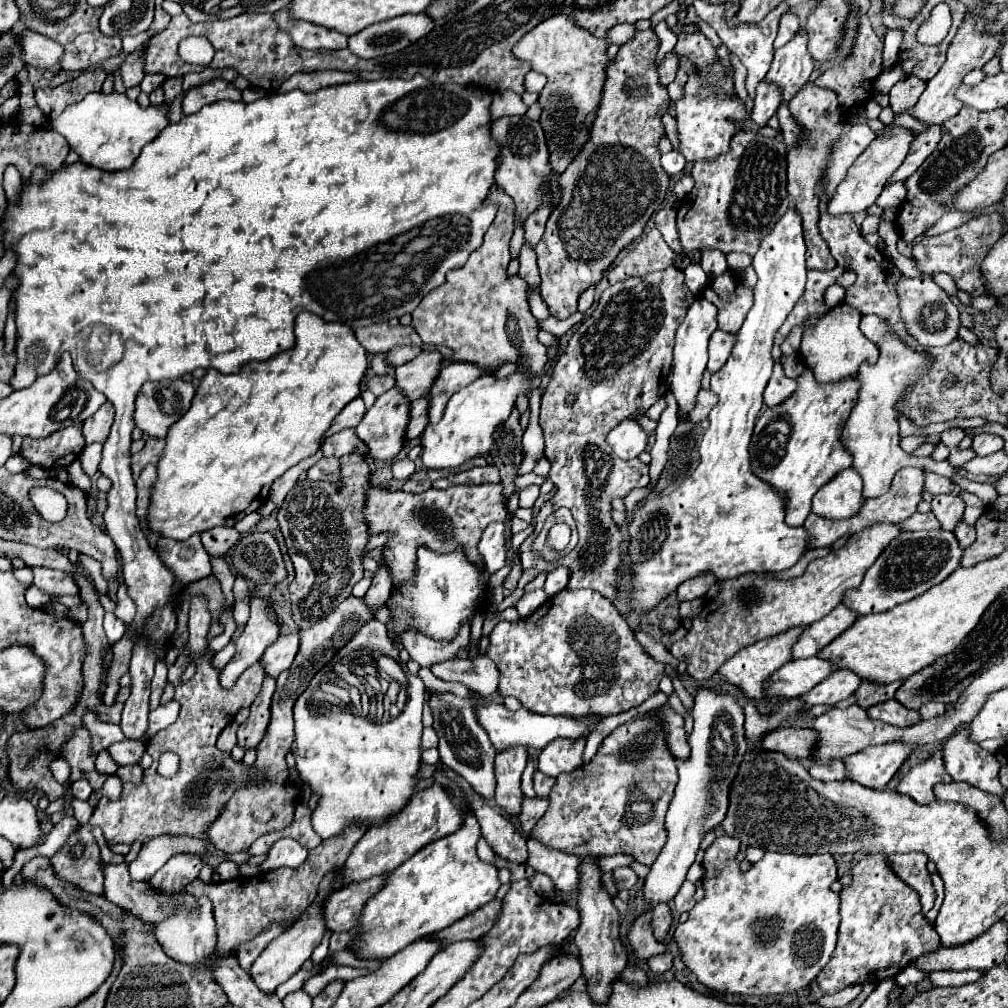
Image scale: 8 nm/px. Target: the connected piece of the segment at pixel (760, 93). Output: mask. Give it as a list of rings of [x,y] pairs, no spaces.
[[[763,79],[757,85],[757,95],[753,101],[751,119],[763,127],[775,115],[779,105],[781,105],[781,93],[777,93],[777,89],[773,89],[773,85],[765,85],[765,79]]]

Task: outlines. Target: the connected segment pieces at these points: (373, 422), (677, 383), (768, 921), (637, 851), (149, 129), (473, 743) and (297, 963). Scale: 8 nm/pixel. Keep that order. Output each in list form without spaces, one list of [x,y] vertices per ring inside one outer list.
[[[397,385],[389,391],[385,391],[381,397],[377,397],[375,405],[365,413],[363,421],[355,427],[361,441],[371,449],[373,459],[391,461],[405,449],[405,445],[407,445],[405,431],[407,431],[407,425],[411,419],[409,411],[411,411],[411,401],[409,401],[409,397],[405,397],[401,393],[401,389],[397,389]]]
[[[697,299],[689,307],[685,321],[677,329],[673,365],[671,365],[671,371],[667,375],[667,383],[669,383],[669,389],[679,405],[677,415],[683,421],[689,419],[689,411],[693,411],[695,397],[701,391],[701,375],[703,375],[705,365],[707,365],[707,343],[709,343],[709,337],[715,329],[717,329],[717,307],[709,305],[709,301],[705,301],[705,299]]]
[[[719,835],[711,847],[705,849],[701,867],[703,867],[703,889],[705,889],[705,897],[701,901],[695,903],[695,907],[689,911],[689,917],[685,923],[679,923],[675,929],[675,941],[679,943],[681,951],[683,951],[683,961],[685,965],[697,975],[697,979],[721,993],[743,993],[743,995],[773,995],[773,993],[791,993],[795,989],[801,989],[805,985],[809,985],[811,979],[817,977],[817,973],[827,965],[833,949],[835,949],[835,941],[837,941],[837,925],[839,925],[839,905],[841,899],[837,893],[831,891],[831,885],[837,881],[837,863],[833,859],[833,855],[793,855],[793,853],[771,853],[767,851],[765,857],[757,863],[751,865],[749,871],[741,871],[739,861],[737,861],[737,853],[739,853],[739,841],[735,837],[729,835]]]
[[[639,715],[607,735],[599,745],[595,757],[589,763],[581,765],[581,769],[575,769],[573,773],[561,773],[561,777],[557,777],[553,793],[549,795],[551,805],[531,829],[531,839],[541,841],[545,847],[565,851],[577,857],[585,857],[587,853],[627,853],[637,857],[639,863],[651,865],[665,845],[665,813],[677,785],[677,759],[669,753],[663,729],[665,727],[661,717]]]
[[[87,93],[83,101],[69,105],[59,117],[51,121],[51,127],[61,133],[73,151],[79,153],[81,161],[105,171],[119,171],[131,167],[139,157],[143,145],[151,143],[171,121],[169,121],[171,103],[141,107],[137,101],[127,99],[125,95],[113,93]]]
[[[449,691],[431,693],[431,709],[433,709],[433,729],[439,735],[439,755],[441,761],[455,773],[459,773],[479,795],[491,799],[495,795],[495,775],[493,775],[493,757],[495,749],[489,741],[489,735],[477,723],[473,707],[467,699],[461,699]]]
[[[305,913],[305,917],[301,917],[301,921],[295,921],[295,925],[285,931],[281,937],[277,937],[277,941],[271,941],[265,951],[259,955],[259,959],[253,963],[251,967],[251,977],[255,981],[255,985],[263,991],[263,993],[275,993],[277,985],[281,985],[283,981],[287,981],[293,973],[297,973],[301,969],[301,965],[311,957],[313,949],[321,943],[323,935],[329,929],[325,929],[325,925],[321,925],[321,917],[317,917],[317,913]]]

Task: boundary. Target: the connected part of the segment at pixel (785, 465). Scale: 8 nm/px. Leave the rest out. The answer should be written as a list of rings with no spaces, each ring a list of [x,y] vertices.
[[[805,365],[805,371],[795,381],[797,389],[791,397],[777,407],[767,407],[757,417],[749,453],[753,473],[787,493],[789,507],[785,521],[789,525],[803,525],[805,517],[811,513],[811,499],[817,489],[853,461],[853,455],[841,443],[841,427],[857,403],[861,383],[859,377],[845,377],[837,383],[819,383],[809,365]]]

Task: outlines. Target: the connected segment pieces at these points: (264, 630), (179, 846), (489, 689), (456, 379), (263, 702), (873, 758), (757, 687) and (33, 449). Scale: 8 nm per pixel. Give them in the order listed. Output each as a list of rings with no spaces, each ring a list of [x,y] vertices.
[[[255,595],[251,599],[251,617],[237,639],[237,653],[219,675],[219,681],[225,689],[229,689],[249,665],[257,663],[265,649],[279,637],[279,623],[269,613],[271,609],[273,601],[269,597]]]
[[[165,837],[153,839],[145,843],[137,855],[137,859],[129,865],[131,879],[135,881],[147,881],[169,857],[179,853],[191,853],[204,856],[206,849],[197,839],[179,839],[179,837]]]
[[[479,655],[473,661],[453,659],[453,661],[437,663],[437,665],[433,665],[431,671],[435,677],[439,677],[443,681],[459,681],[483,697],[489,697],[497,691],[499,669],[485,655]]]
[[[449,363],[447,367],[443,367],[431,389],[429,423],[437,423],[441,419],[441,413],[445,411],[445,405],[449,397],[453,397],[453,393],[461,391],[465,385],[473,383],[479,375],[487,375],[487,373],[489,373],[487,369],[469,363]]]
[[[265,675],[261,693],[257,695],[257,699],[251,705],[249,719],[243,725],[239,725],[239,731],[237,731],[239,745],[243,745],[245,749],[247,747],[257,747],[259,741],[263,739],[263,735],[267,733],[269,717],[271,717],[271,699],[273,699],[273,693],[275,693],[275,679],[269,677],[269,675]]]
[[[893,741],[893,745],[873,745],[845,759],[847,775],[865,787],[883,789],[913,749],[913,745],[901,745],[901,741]]]
[[[805,627],[801,629],[789,629],[789,633],[781,633],[781,637],[769,637],[765,641],[757,641],[745,649],[741,649],[737,655],[733,655],[717,673],[715,673],[715,679],[721,683],[721,681],[727,681],[731,685],[737,685],[745,691],[747,697],[753,697],[753,699],[761,699],[763,697],[763,687],[765,687],[765,681],[787,661],[791,661],[793,657],[793,641],[797,641],[797,637],[803,633]]]
[[[71,425],[67,429],[55,431],[47,439],[23,439],[21,457],[29,465],[37,467],[53,467],[61,459],[73,459],[77,457],[85,447],[85,439],[81,433],[81,425]]]

